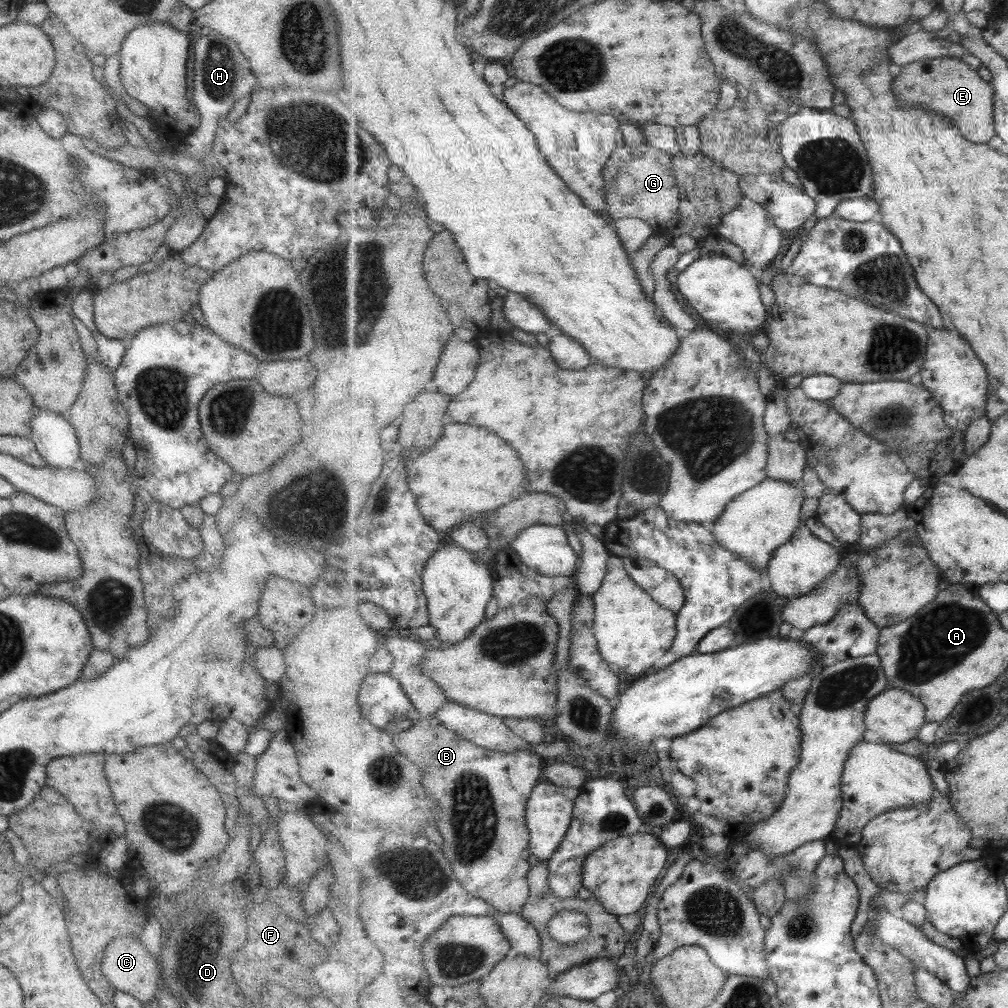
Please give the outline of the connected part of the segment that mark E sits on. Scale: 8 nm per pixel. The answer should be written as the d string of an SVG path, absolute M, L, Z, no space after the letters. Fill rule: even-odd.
M935 58L935 59L926 59L926 60L921 60L921 62L913 62L913 64L907 64L907 66L901 66L900 69L903 68L903 72L901 72L901 74L896 74L896 78L895 78L895 96L899 96L899 102L903 102L903 104L905 104L905 106L907 106L907 108L927 108L927 110L933 110L933 112L939 112L939 114L941 114L941 116L947 116L947 118L949 118L949 120L951 120L951 124L955 124L955 126L957 126L957 128L959 128L959 130L961 130L961 132L963 132L963 136L967 136L967 140L975 140L975 142L979 142L981 144L987 144L987 142L989 142L989 140L993 140L993 136L996 135L996 126L995 126L995 88L994 85L990 82L985 82L985 80L983 80L983 78L981 78L981 76L979 76L979 74L977 73L977 70L973 70L973 68L971 68L971 66L969 66L967 63L962 62L960 59L951 59L951 58Z

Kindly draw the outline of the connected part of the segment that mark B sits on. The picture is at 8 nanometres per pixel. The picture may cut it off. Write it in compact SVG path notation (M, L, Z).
M437 717L417 721L413 728L396 735L394 744L424 770L427 795L441 808L439 832L445 838L445 856L461 885L501 912L521 914L530 898L528 877L531 864L535 864L531 860L526 807L535 786L544 777L541 759L529 750L500 752L480 748L447 728Z

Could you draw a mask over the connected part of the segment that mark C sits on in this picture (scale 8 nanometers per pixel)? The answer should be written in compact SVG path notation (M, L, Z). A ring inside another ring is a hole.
M115 936L105 947L100 969L115 991L129 994L141 1003L153 1000L160 970L153 954L145 950L137 936Z

